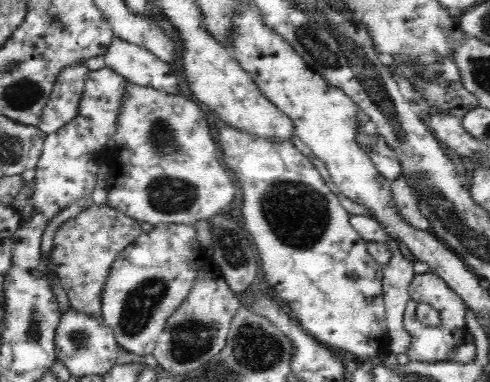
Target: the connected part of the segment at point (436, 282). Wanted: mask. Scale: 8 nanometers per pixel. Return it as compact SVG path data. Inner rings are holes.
M431 270L423 274L413 275L409 294L407 311L404 314L404 326L412 337L412 342L403 360L435 362L454 359L453 349L463 343L467 334L467 313L464 300L452 288L449 288L448 284L435 271ZM420 302L430 304L435 310L439 311L441 318L439 326L425 326L417 320L414 310Z

